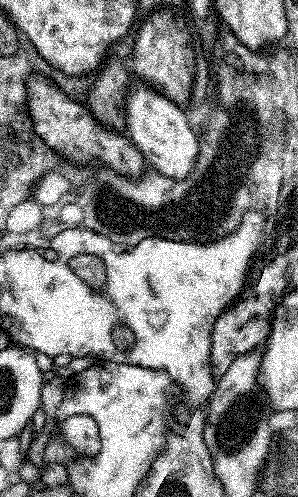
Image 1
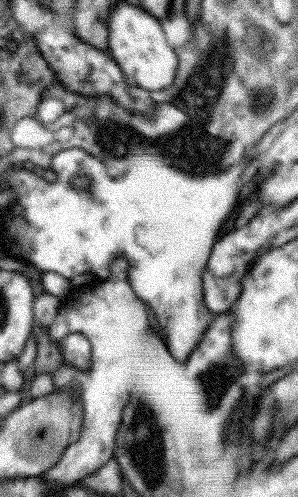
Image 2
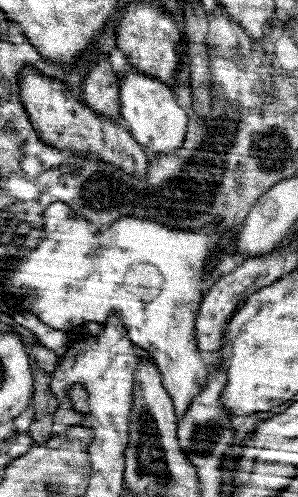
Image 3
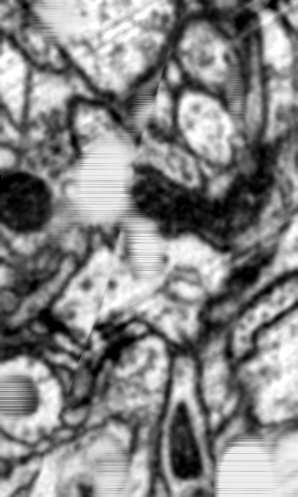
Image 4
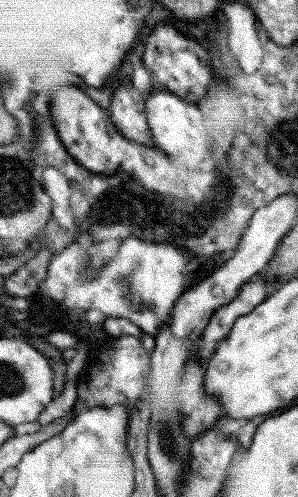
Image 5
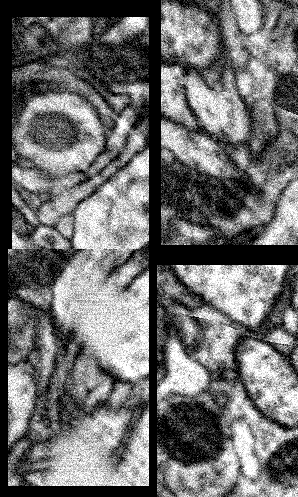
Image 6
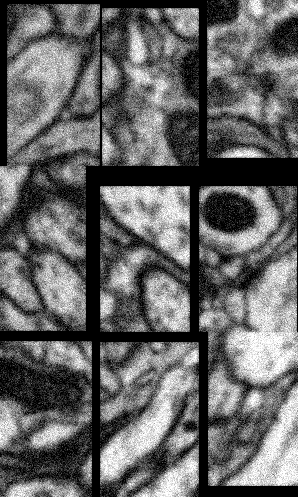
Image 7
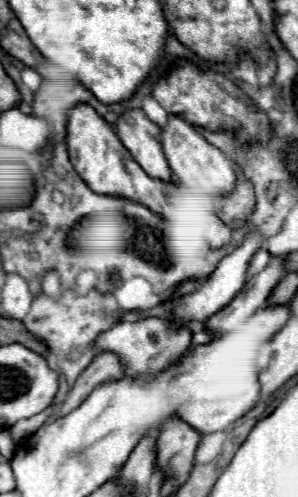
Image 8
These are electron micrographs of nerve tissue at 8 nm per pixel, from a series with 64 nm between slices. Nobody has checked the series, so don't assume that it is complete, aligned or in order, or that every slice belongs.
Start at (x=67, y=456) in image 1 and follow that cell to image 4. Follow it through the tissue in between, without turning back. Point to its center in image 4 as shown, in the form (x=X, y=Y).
(x=82, y=373)

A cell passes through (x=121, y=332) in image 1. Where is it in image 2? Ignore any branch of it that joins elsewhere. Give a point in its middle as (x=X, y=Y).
(x=110, y=315)

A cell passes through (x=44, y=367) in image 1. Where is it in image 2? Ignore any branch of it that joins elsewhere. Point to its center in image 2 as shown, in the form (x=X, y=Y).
(x=7, y=263)

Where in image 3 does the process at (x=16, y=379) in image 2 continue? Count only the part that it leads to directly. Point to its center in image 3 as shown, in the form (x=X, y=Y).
(x=5, y=431)

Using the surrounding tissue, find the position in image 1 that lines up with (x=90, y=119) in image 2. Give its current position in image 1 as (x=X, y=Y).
(x=91, y=201)

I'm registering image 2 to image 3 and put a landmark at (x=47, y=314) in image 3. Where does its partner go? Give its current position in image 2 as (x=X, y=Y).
(x=53, y=263)

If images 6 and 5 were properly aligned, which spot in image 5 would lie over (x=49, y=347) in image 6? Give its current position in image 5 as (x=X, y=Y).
(x=150, y=384)

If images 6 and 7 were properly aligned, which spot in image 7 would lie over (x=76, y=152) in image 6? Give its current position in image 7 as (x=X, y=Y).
(x=250, y=232)

